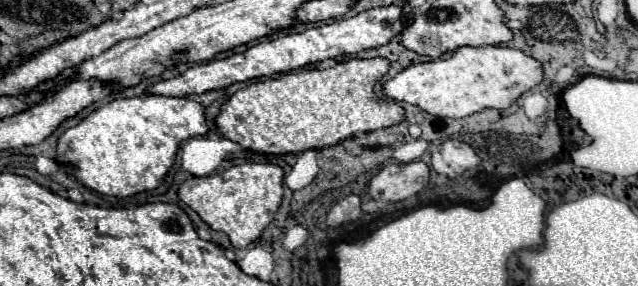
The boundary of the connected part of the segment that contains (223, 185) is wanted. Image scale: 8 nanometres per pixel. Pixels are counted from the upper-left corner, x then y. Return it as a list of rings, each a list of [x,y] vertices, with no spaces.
[[[271,163],[235,165],[219,175],[187,179],[179,187],[179,199],[189,205],[211,229],[227,233],[237,249],[245,249],[259,239],[259,235],[273,221],[283,197],[283,175],[285,171]]]

